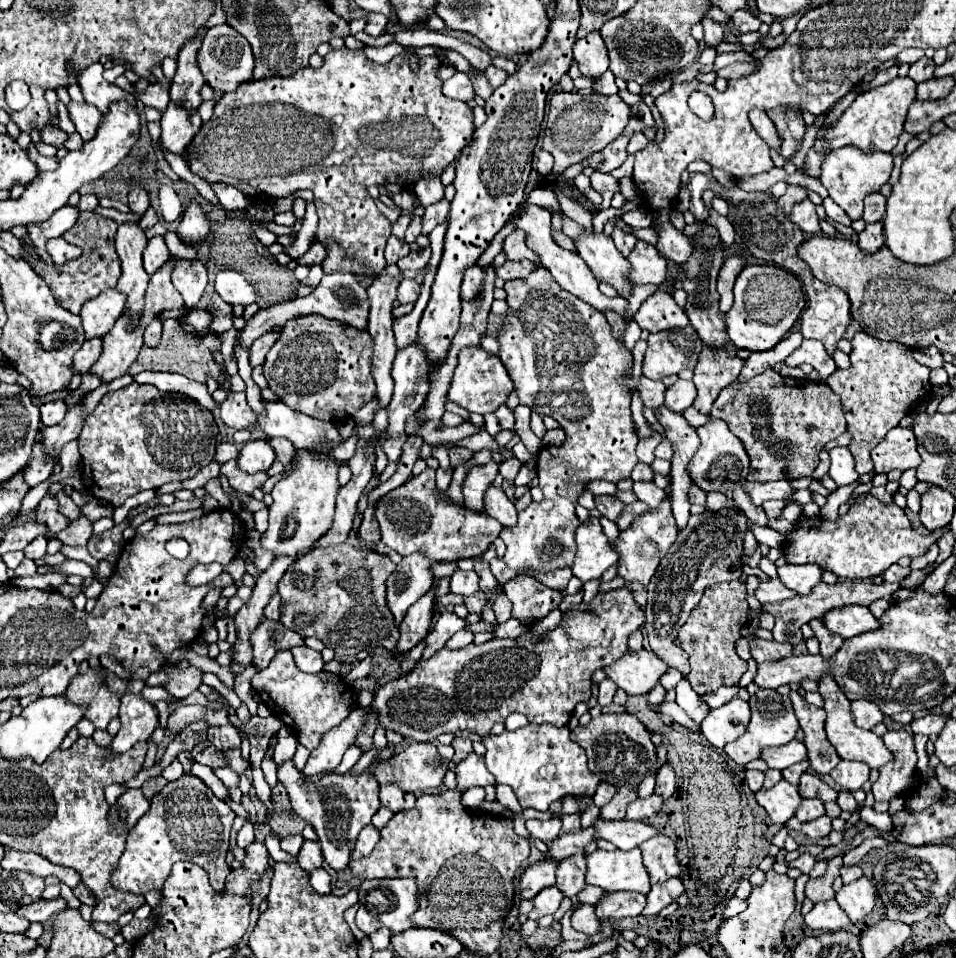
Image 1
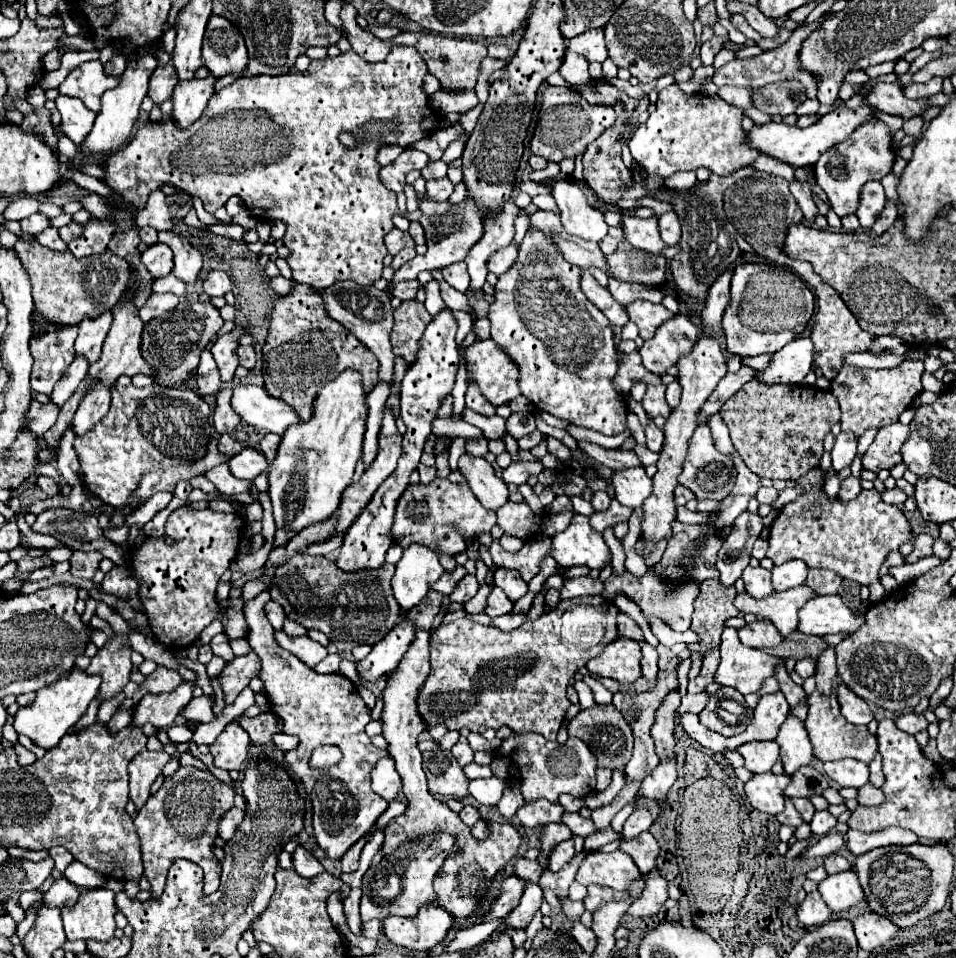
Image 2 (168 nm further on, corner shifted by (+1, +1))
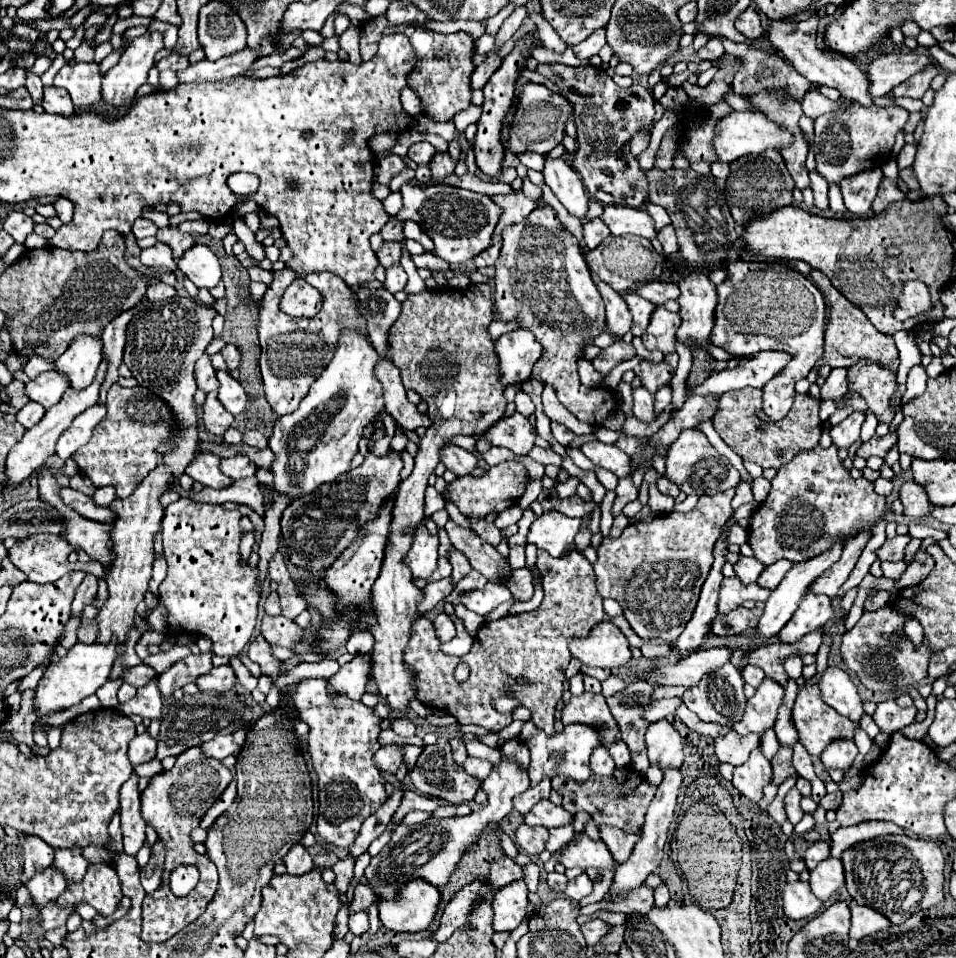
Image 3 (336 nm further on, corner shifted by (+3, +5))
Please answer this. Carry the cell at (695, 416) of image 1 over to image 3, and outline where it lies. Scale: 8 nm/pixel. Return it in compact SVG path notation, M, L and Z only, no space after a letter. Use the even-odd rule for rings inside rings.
M735 489L703 495L689 513L669 513L657 515L651 521L633 521L617 539L605 537L599 545L597 561L593 563L597 575L597 591L601 597L611 597L621 605L625 619L641 639L659 637L665 641L677 641L677 637L683 633L699 601L701 585L711 571L715 541L721 537L723 525L733 515L733 495Z

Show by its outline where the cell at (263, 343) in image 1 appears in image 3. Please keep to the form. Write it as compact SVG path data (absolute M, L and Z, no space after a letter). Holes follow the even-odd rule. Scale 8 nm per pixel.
M225 345L225 347L221 349L221 355L223 355L223 359L225 359L229 371L233 371L233 369L239 367L241 353L239 353L239 349L235 349L235 345Z

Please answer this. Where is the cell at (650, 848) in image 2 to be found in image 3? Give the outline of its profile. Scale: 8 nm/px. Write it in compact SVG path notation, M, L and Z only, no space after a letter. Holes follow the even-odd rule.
M609 825L599 827L599 837L607 845L607 849L613 853L613 859L617 863L627 861L635 843L639 841L639 833L631 835L631 833L625 833L625 831L621 831L617 827L609 827Z

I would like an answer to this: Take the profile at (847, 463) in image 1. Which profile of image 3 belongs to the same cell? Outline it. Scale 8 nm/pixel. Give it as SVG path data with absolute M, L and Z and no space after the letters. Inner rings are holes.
M855 411L851 413L845 421L841 421L839 425L831 427L831 437L833 437L833 443L843 449L843 447L851 447L853 441L859 439L859 429L861 429L861 423L865 421L865 415L861 411Z

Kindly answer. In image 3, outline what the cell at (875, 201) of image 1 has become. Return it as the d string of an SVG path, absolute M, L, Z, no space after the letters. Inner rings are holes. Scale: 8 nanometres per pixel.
M867 169L865 173L857 173L857 177L845 177L845 181L839 183L843 203L847 211L851 211L857 217L867 215L871 209L871 203L877 195L877 187L881 183L881 169Z

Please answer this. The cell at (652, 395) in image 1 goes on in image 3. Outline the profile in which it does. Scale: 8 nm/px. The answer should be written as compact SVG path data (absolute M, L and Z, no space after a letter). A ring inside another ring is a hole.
M617 341L617 343L609 345L607 349L601 349L601 353L599 353L595 359L591 359L591 363L593 363L593 367L595 367L601 375L607 375L615 365L619 365L619 361L621 361L623 357L625 357L625 359L635 357L635 347Z

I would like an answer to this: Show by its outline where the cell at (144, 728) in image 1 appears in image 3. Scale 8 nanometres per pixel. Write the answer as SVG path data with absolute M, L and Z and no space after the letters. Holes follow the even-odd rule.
M199 653L199 655L187 655L185 659L179 659L173 663L165 673L159 675L159 689L161 695L169 697L175 689L181 689L185 683L195 683L199 675L205 675L213 669L211 663L213 653Z

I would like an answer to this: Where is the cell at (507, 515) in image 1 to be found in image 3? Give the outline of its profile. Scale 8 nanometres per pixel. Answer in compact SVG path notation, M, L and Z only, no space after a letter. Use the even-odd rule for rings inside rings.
M449 443L443 445L439 457L441 457L441 463L459 477L467 475L473 467L477 467L477 457L471 451L465 451L457 445L449 445Z

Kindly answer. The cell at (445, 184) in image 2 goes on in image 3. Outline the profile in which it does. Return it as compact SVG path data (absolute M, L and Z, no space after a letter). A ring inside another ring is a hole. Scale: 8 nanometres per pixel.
M435 151L433 161L431 161L431 171L433 171L433 179L443 179L449 173L455 171L455 161L451 159L449 151Z

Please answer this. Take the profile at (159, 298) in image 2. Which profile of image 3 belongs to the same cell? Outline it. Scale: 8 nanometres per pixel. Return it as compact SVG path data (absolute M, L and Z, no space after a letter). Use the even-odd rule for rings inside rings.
M155 283L155 285L149 285L149 289L147 289L149 301L165 301L169 297L175 297L175 287L171 287L171 285Z

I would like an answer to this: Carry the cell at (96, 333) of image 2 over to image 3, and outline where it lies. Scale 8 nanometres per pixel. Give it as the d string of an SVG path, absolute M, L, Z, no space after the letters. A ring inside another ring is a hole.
M79 335L69 345L69 349L55 361L55 371L67 377L71 389L85 389L93 383L93 377L101 363L101 347L101 339Z

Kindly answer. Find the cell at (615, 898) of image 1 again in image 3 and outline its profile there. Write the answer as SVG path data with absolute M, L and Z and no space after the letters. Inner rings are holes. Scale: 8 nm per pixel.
M583 873L583 875L579 875L577 879L573 879L573 881L567 881L567 887L563 889L563 893L565 893L565 897L569 897L569 899L573 899L573 901L581 901L585 895L589 895L593 891L593 883L591 883L591 879Z

